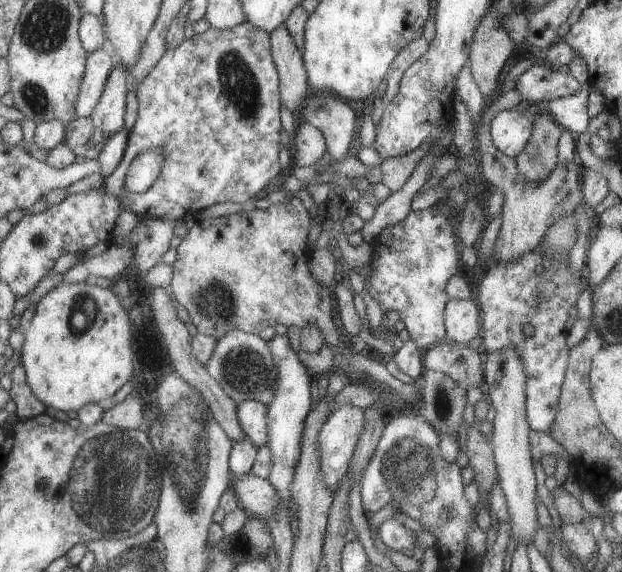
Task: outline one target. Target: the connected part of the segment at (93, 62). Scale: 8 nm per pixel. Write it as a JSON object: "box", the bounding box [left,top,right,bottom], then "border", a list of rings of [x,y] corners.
{"box":[76,46,115,118],"border":[[[107,46],[97,48],[87,55],[87,65],[80,93],[76,99],[76,117],[89,118],[105,89],[106,81],[112,72],[115,59]]]}

